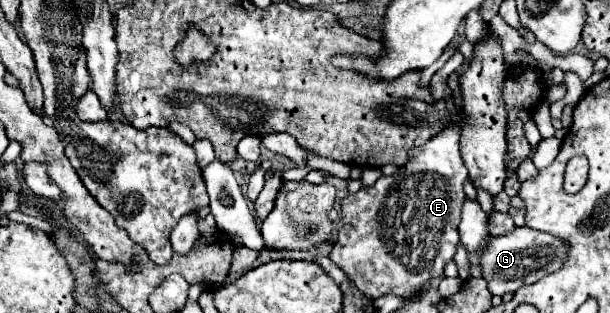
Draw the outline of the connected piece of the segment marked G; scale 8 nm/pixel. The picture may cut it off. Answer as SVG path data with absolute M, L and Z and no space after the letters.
M523 226L503 236L491 236L485 250L479 256L479 264L491 294L503 296L507 292L515 292L523 284L533 284L539 278L547 276L549 272L559 270L567 258L567 250L569 246L559 238L553 238L551 234Z

